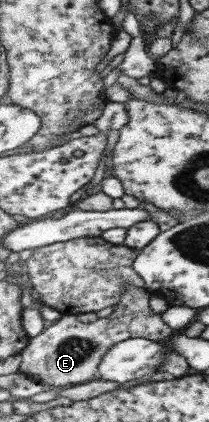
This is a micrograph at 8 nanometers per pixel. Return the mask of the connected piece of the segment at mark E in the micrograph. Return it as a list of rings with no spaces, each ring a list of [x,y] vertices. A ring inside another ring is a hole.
[[[125,285],[113,312],[107,317],[89,323],[77,320],[76,315],[62,314],[39,335],[31,337],[29,345],[18,354],[21,357],[18,373],[39,383],[52,385],[53,389],[87,383],[96,377],[99,360],[107,349],[119,341],[129,338],[145,338],[154,342],[165,342],[175,333],[148,307],[149,294],[143,288]]]

